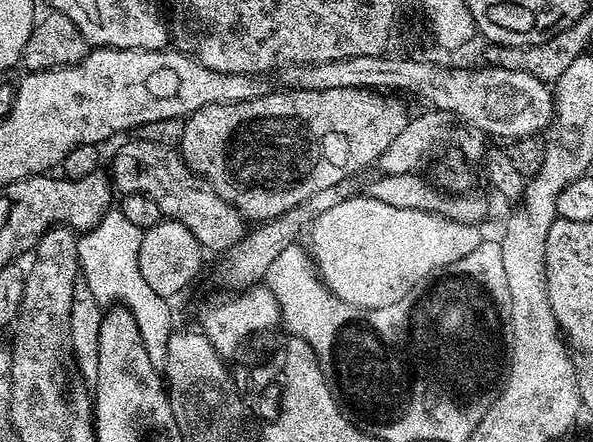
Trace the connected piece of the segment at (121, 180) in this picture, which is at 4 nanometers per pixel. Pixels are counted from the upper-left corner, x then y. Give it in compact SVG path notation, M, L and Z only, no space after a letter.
M131 137L119 147L115 160L109 166L109 174L116 192L123 195L141 193L147 195L163 210L168 220L175 220L188 227L193 237L208 252L226 253L245 234L245 220L237 208L229 205L213 190L201 175L195 174L183 162L178 150L162 147Z

